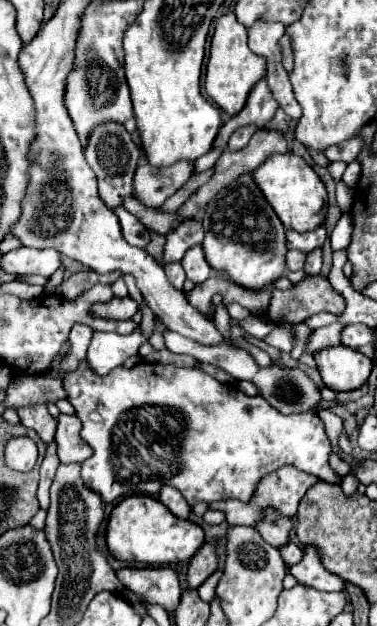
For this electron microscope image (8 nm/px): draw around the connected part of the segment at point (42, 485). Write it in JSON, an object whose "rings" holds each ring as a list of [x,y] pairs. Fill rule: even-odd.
{"rings":[[[55,440],[47,444],[47,452],[45,452],[45,460],[41,464],[41,480],[39,480],[39,490],[37,490],[37,498],[41,508],[49,506],[49,488],[55,476],[55,470],[59,466],[59,458],[57,458],[57,444]]]}

